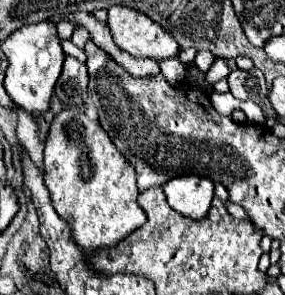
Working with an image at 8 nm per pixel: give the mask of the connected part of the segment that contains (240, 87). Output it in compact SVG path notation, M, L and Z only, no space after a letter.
M235 69L235 71L229 73L227 81L229 81L229 91L235 99L253 101L261 109L265 109L267 85L265 85L265 77L259 69L251 69L251 71Z

